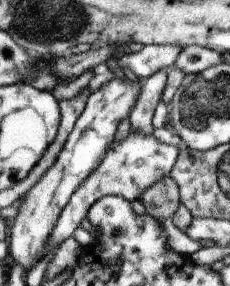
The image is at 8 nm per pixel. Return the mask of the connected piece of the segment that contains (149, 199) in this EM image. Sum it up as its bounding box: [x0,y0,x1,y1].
[140,176,179,221]

